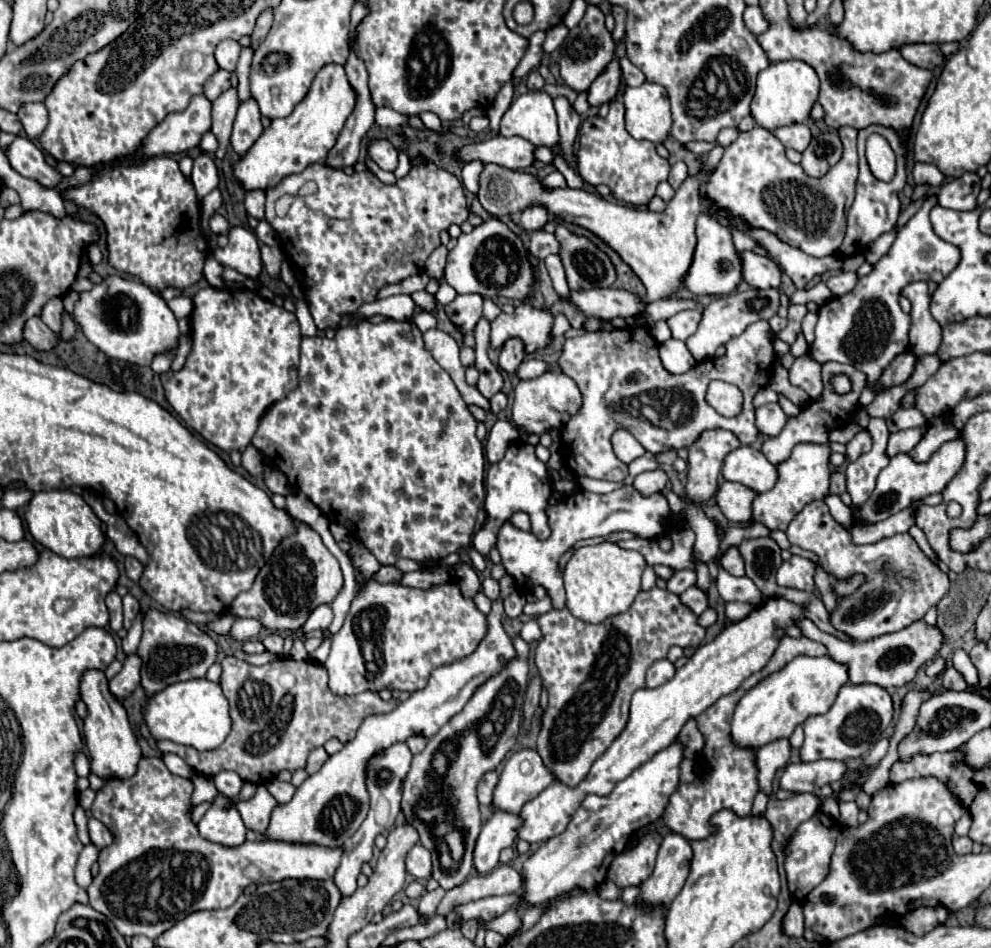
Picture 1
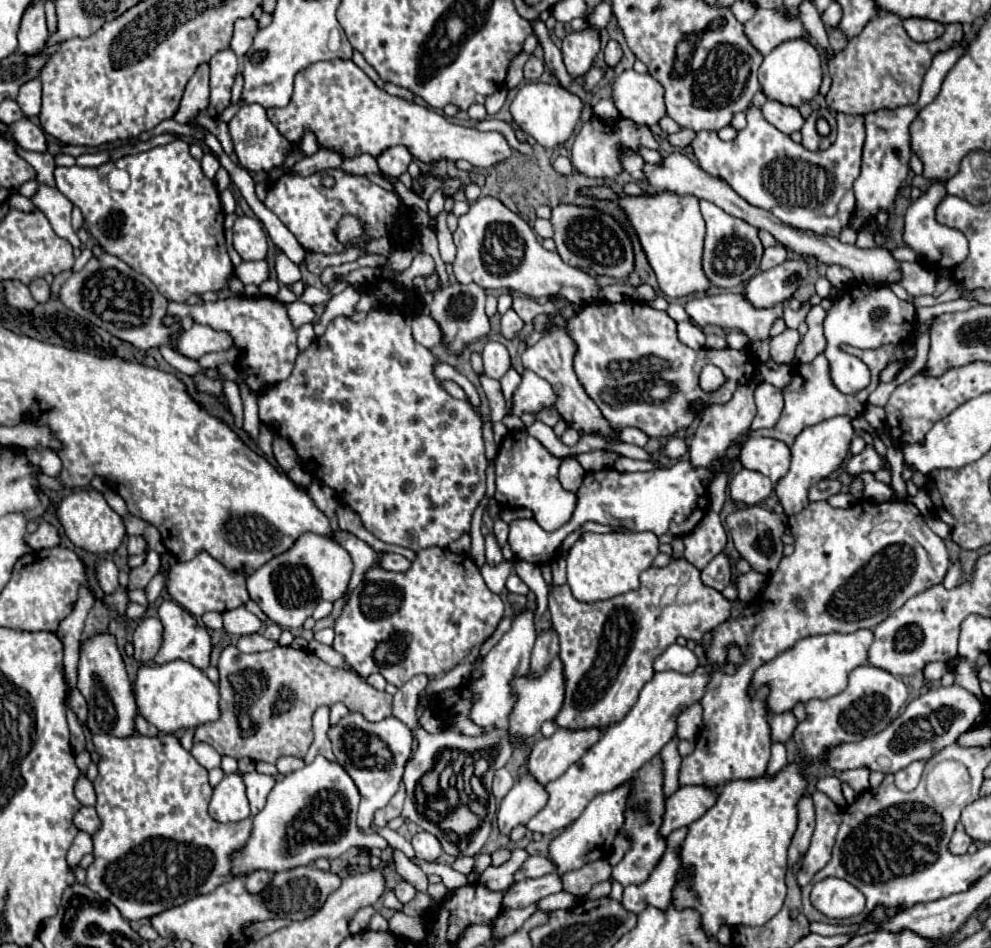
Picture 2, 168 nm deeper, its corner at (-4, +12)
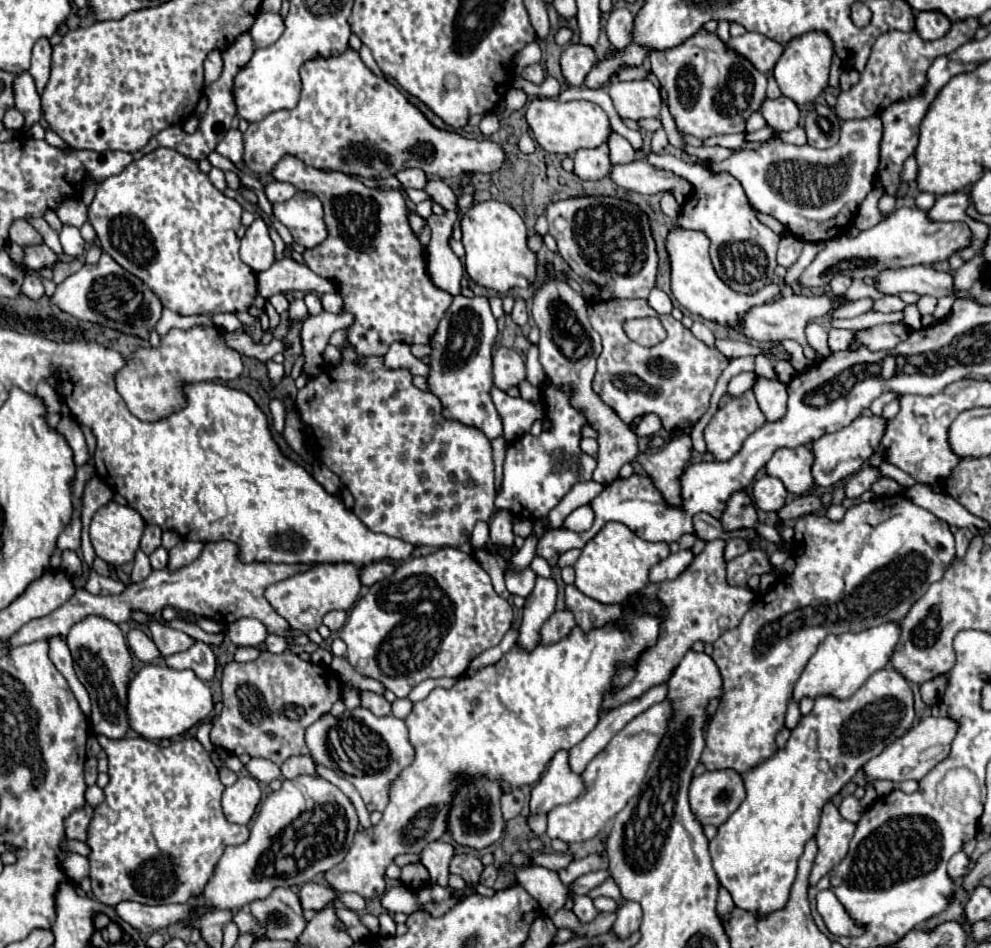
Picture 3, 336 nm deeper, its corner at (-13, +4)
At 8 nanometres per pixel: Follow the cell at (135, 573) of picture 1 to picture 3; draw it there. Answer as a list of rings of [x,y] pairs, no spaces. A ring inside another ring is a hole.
[[[146,525],[146,531],[144,531],[144,537],[142,537],[140,549],[146,555],[150,555],[156,547],[160,547],[160,535],[162,535],[162,529],[158,525]]]

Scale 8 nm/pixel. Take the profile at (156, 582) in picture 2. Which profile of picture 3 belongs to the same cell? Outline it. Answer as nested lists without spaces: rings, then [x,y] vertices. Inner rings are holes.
[[[180,541],[176,547],[170,549],[168,569],[178,569],[192,563],[202,553],[202,547],[204,543],[198,543],[198,541]]]

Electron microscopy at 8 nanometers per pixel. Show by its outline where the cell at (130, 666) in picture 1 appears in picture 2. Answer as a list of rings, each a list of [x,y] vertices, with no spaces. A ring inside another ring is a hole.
[[[145,617],[133,633],[133,647],[135,647],[133,659],[143,665],[149,665],[155,653],[159,651],[161,633],[163,633],[161,621],[157,617]]]

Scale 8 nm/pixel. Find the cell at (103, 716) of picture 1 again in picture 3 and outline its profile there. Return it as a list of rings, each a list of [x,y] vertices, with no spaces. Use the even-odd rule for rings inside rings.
[[[88,615],[86,619],[74,623],[66,635],[66,643],[70,647],[74,659],[74,671],[80,683],[86,687],[92,701],[90,723],[94,733],[102,733],[110,739],[122,739],[128,731],[128,715],[126,715],[126,689],[132,671],[132,657],[126,645],[126,637],[120,627],[110,619],[100,615]]]

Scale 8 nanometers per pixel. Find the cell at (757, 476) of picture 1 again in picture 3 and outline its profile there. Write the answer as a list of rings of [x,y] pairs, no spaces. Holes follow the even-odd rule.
[[[810,447],[778,449],[766,463],[766,471],[768,475],[778,477],[790,493],[808,495],[818,487],[812,477],[812,463],[814,453]]]

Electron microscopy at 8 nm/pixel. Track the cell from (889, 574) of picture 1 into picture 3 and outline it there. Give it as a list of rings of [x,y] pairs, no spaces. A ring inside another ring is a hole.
[[[904,495],[862,501],[850,507],[842,521],[830,521],[814,513],[804,515],[796,521],[794,531],[794,573],[780,577],[776,585],[772,585],[776,589],[762,593],[742,623],[722,633],[714,643],[712,659],[724,677],[724,697],[706,731],[706,749],[702,753],[706,769],[732,767],[744,773],[772,757],[776,751],[774,737],[784,727],[784,713],[792,699],[792,689],[822,639],[830,633],[864,631],[886,621],[902,621],[926,589],[942,579],[944,569],[956,557],[950,525],[928,509],[914,505]]]

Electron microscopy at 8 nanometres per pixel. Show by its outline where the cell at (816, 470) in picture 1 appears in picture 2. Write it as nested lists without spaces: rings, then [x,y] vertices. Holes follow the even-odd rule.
[[[845,415],[811,425],[797,435],[797,439],[791,447],[791,469],[787,471],[785,477],[781,477],[775,483],[775,493],[787,515],[797,515],[809,505],[809,497],[807,497],[809,487],[819,483],[821,479],[829,477],[843,463],[843,459],[849,451],[851,439],[853,439],[853,427],[851,427],[851,419]]]

